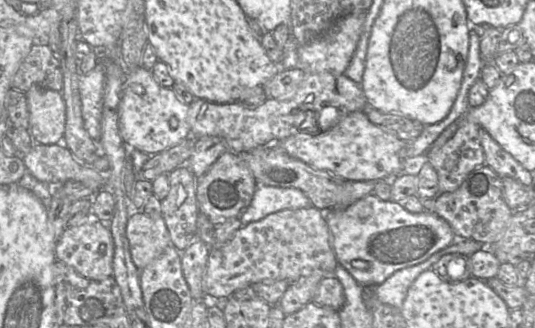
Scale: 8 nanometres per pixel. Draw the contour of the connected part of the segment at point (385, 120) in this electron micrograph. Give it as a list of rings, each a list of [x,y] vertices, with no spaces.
[[[366,105],[363,112],[373,124],[406,142],[417,138],[425,127],[419,121],[413,120],[400,113],[384,113],[369,105]]]

